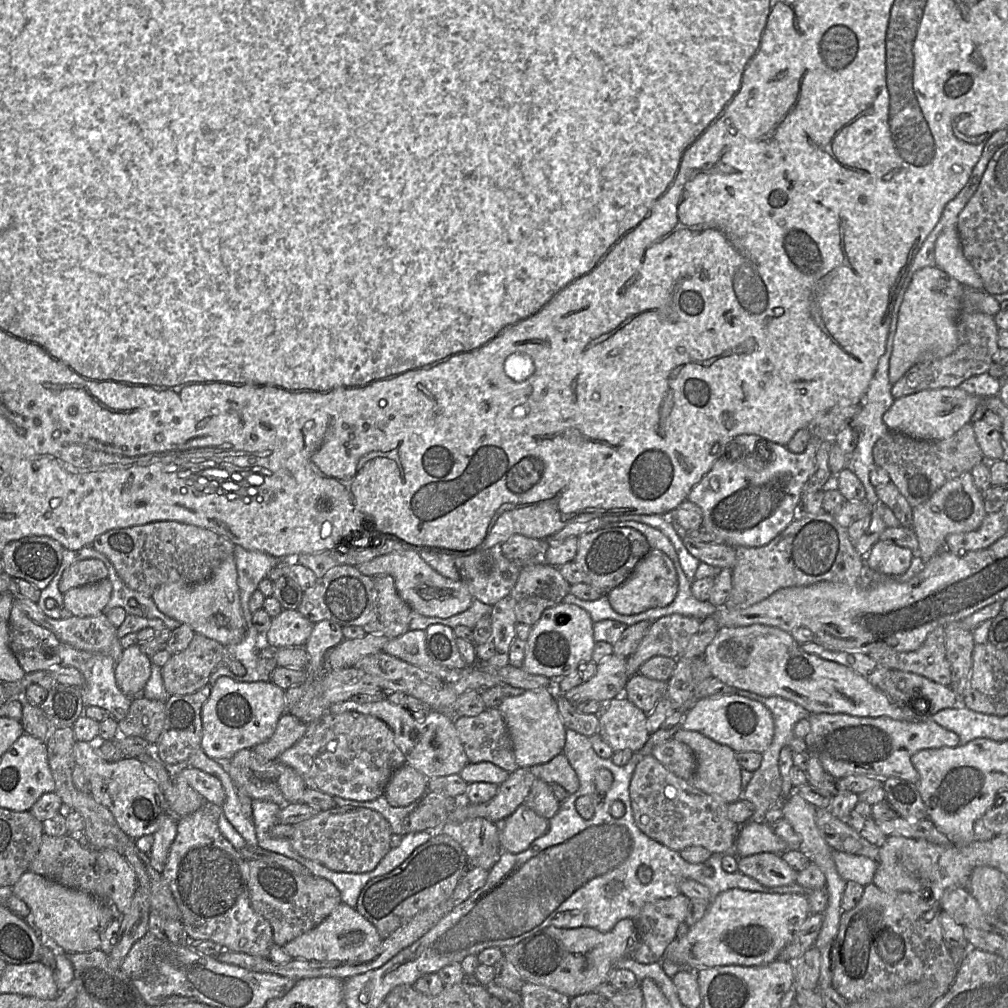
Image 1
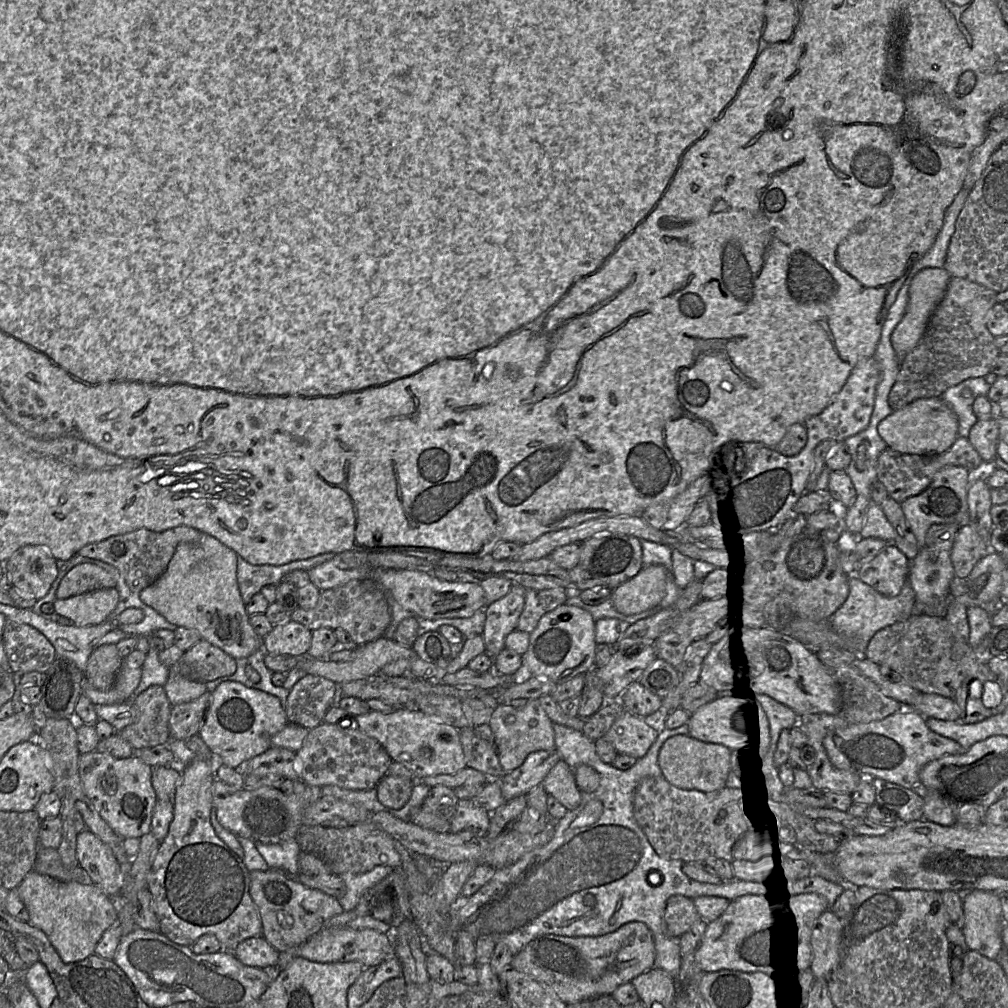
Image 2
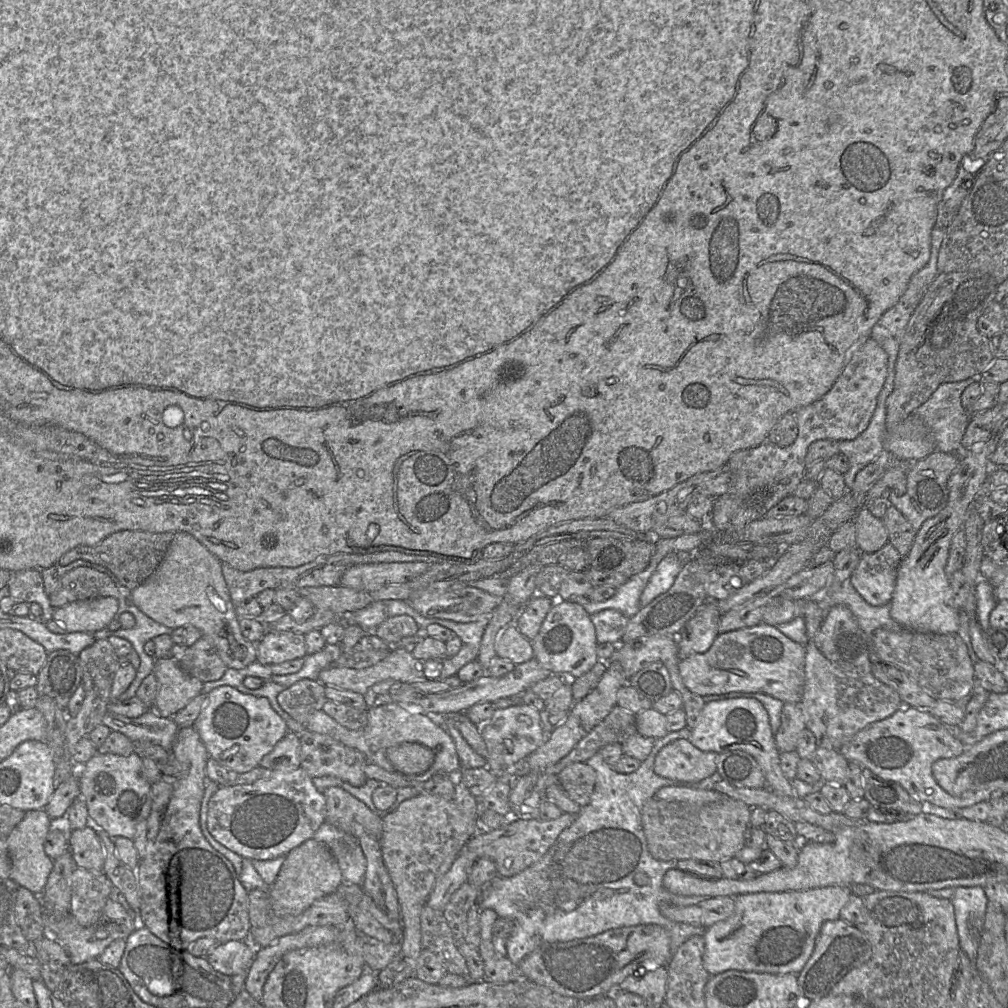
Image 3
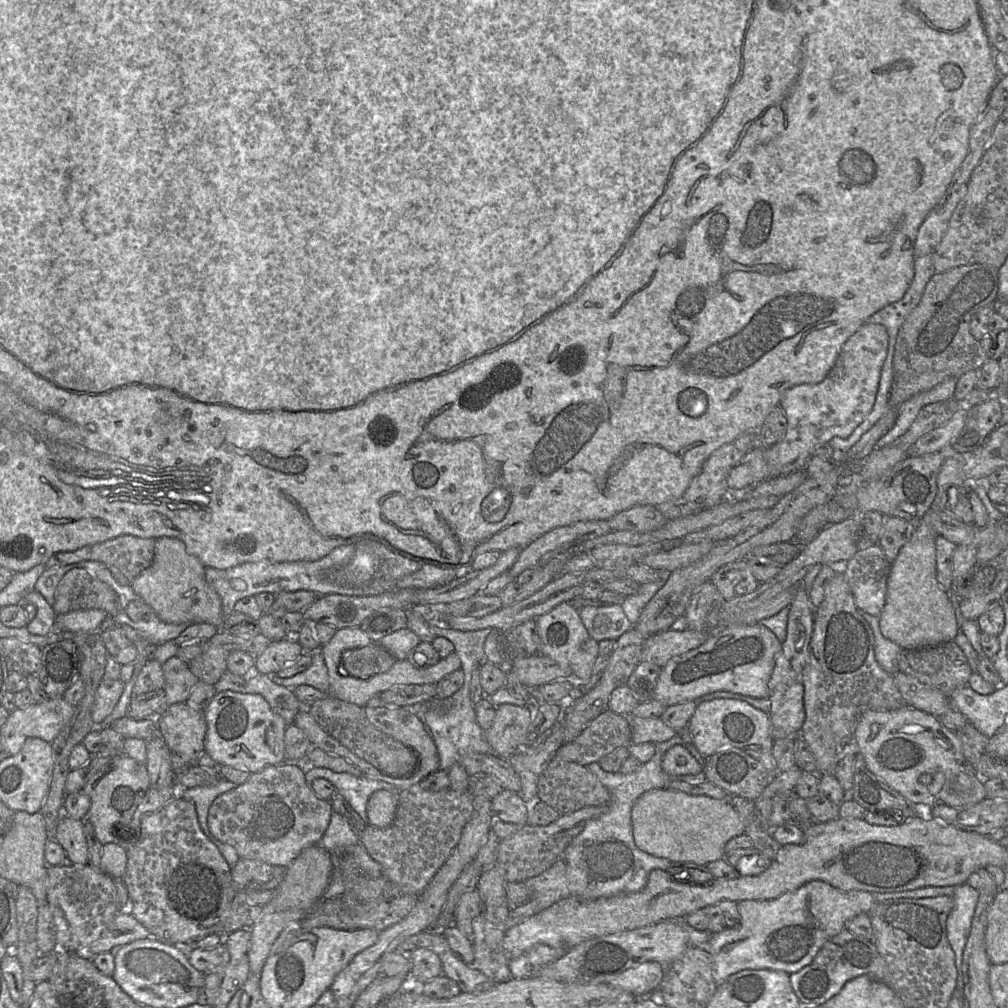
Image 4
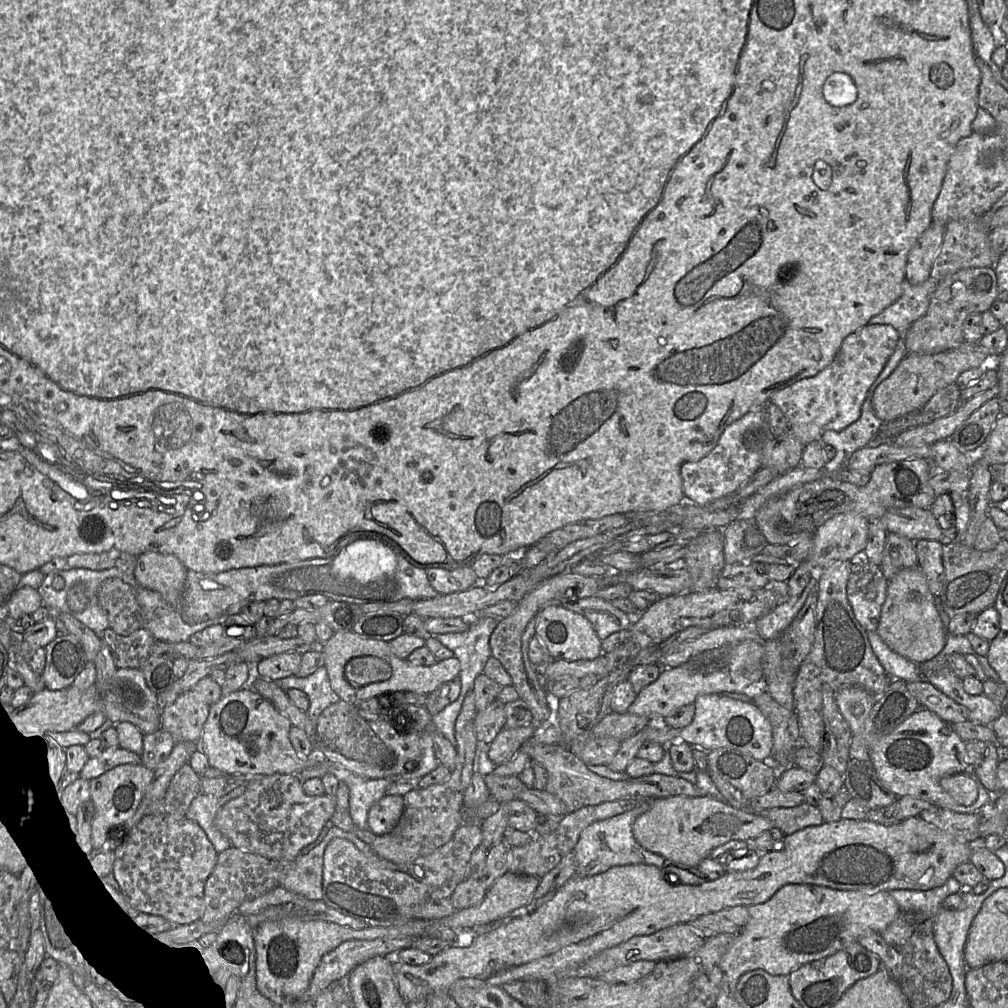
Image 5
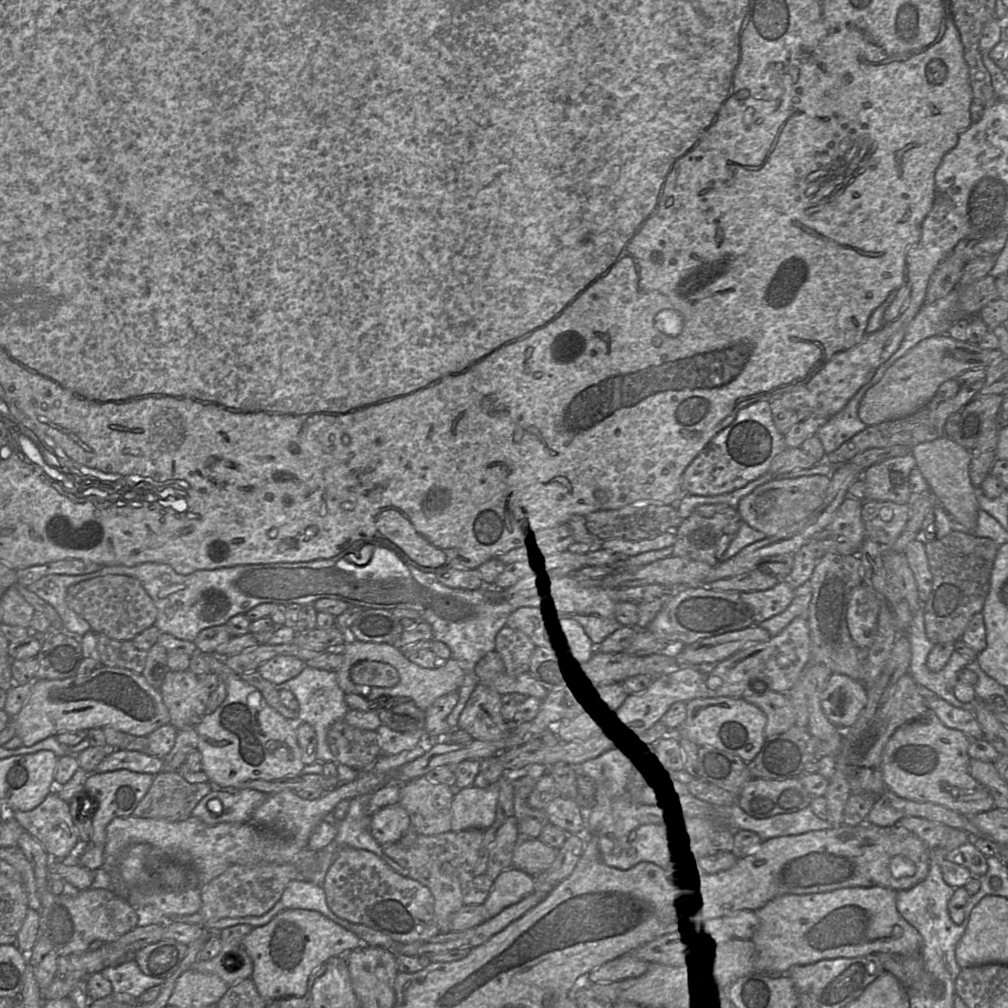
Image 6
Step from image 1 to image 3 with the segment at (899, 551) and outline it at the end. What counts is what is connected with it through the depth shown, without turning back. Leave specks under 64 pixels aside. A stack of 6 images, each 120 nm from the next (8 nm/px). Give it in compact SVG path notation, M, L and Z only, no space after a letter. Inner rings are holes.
M886 543L877 551L863 553L849 578L850 582L870 605L889 604L902 559L891 543Z

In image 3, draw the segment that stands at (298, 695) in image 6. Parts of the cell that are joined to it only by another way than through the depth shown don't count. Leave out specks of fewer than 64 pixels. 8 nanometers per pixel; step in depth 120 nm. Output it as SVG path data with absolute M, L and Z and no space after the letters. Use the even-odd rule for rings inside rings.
M326 644L322 650L307 654L298 672L288 675L272 674L272 681L289 687L302 679L318 680L319 673L329 667L341 654L342 648L339 644Z

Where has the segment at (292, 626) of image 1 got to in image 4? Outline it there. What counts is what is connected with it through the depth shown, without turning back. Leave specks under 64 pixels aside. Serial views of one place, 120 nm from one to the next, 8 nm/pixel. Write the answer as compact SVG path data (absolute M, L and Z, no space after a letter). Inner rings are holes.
M295 637L271 641L266 649L255 657L254 666L259 673L276 675L278 671L296 661L304 651Z

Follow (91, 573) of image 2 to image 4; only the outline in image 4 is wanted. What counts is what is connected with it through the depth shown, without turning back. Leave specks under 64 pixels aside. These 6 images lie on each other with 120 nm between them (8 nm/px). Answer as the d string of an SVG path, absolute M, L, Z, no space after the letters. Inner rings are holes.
M82 568L63 576L54 593L54 612L65 614L76 610L100 609L114 616L120 607L117 593L106 583Z

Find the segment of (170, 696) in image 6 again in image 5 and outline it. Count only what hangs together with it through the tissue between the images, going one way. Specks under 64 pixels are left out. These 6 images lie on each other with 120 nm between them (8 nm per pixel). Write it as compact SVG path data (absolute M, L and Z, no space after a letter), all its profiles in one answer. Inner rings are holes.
M189 690L161 708L161 728L169 732L176 743L189 742L198 747L209 710L210 705L193 690Z

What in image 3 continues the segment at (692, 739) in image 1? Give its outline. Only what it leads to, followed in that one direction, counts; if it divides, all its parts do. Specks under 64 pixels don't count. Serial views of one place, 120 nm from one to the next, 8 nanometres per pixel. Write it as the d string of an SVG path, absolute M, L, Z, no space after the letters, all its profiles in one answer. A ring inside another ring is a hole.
M677 739L658 752L654 771L673 781L697 783L717 771L718 755L699 750L689 740Z

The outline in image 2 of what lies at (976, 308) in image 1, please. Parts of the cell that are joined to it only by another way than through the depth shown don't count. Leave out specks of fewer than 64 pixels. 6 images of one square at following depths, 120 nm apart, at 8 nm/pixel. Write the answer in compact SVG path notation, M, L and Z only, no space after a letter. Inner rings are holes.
M934 267L920 270L912 279L905 314L891 334L891 344L900 363L922 339L933 312L945 296L950 279L947 270Z

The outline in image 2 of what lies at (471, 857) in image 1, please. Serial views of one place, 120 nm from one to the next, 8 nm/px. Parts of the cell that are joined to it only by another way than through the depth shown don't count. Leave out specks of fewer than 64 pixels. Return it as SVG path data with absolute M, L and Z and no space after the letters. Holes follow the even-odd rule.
M459 800L450 820L449 833L486 836L491 822L491 813L475 806L471 800Z

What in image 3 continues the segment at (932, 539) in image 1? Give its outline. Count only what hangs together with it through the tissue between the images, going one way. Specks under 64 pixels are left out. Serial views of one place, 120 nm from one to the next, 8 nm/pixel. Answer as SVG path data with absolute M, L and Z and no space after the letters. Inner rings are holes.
M940 451L913 462L907 475L905 494L889 497L888 503L896 507L918 531L927 519L937 515L946 506L948 501L947 482L958 464L958 457Z

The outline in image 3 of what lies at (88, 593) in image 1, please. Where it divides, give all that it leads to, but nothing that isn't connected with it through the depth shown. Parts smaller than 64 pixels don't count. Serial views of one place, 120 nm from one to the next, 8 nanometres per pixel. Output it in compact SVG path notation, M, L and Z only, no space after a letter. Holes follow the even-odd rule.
M98 597L55 608L52 618L67 632L95 633L107 628L118 607L116 598Z

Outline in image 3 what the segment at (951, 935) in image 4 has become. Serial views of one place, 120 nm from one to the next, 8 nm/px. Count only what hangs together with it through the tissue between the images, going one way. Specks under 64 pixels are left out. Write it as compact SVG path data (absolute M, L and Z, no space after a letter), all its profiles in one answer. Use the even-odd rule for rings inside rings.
M948 887L928 889L927 894L949 899L955 912L955 921L959 937L959 945L972 963L977 956L977 940L975 933L980 934L989 902L983 887Z

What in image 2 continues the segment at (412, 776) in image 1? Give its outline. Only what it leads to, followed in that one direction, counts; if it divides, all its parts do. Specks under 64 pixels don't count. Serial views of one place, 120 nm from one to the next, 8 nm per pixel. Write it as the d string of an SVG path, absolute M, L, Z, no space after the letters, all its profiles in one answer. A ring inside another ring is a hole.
M387 774L375 787L379 802L388 809L398 810L411 797L414 782L409 777Z

